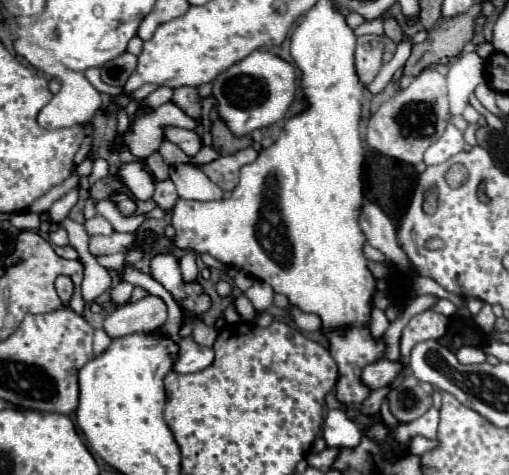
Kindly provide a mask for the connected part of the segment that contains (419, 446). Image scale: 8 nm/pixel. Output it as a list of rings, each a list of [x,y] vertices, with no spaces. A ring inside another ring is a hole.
[[[416,435],[416,437],[414,437],[414,441],[412,441],[412,445],[410,445],[410,451],[412,451],[414,455],[424,455],[426,451],[436,449],[438,445],[440,445],[438,441],[428,441],[428,439],[424,439],[424,437]]]

